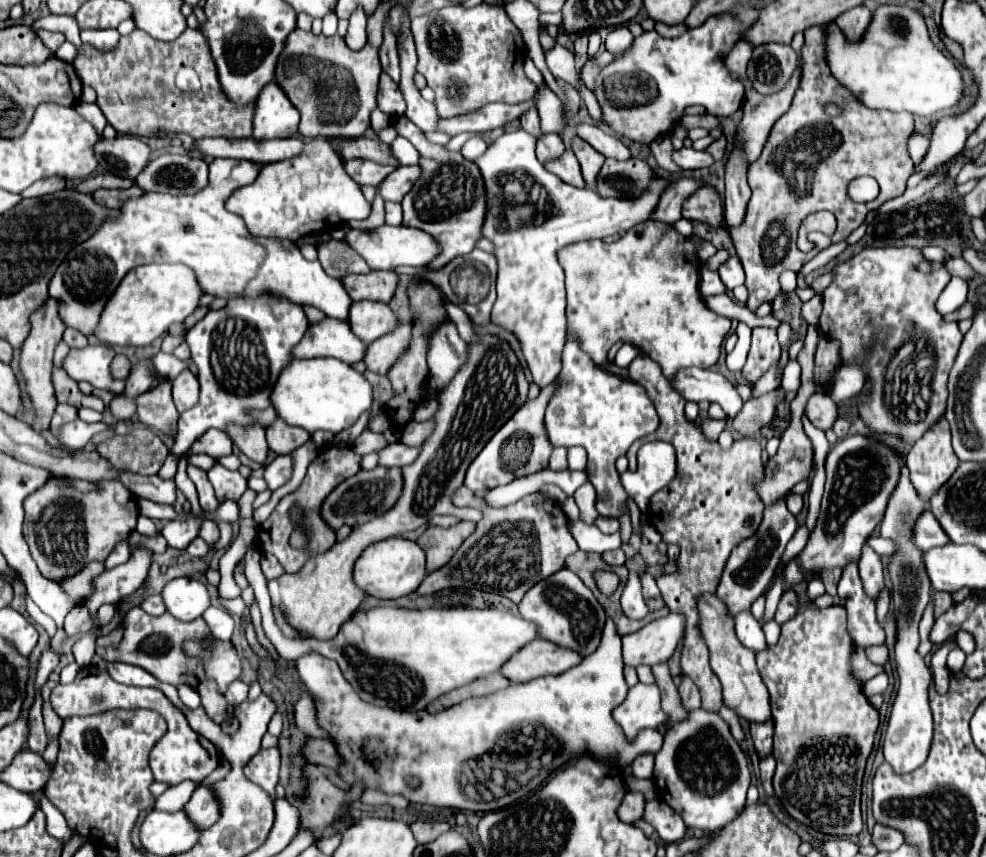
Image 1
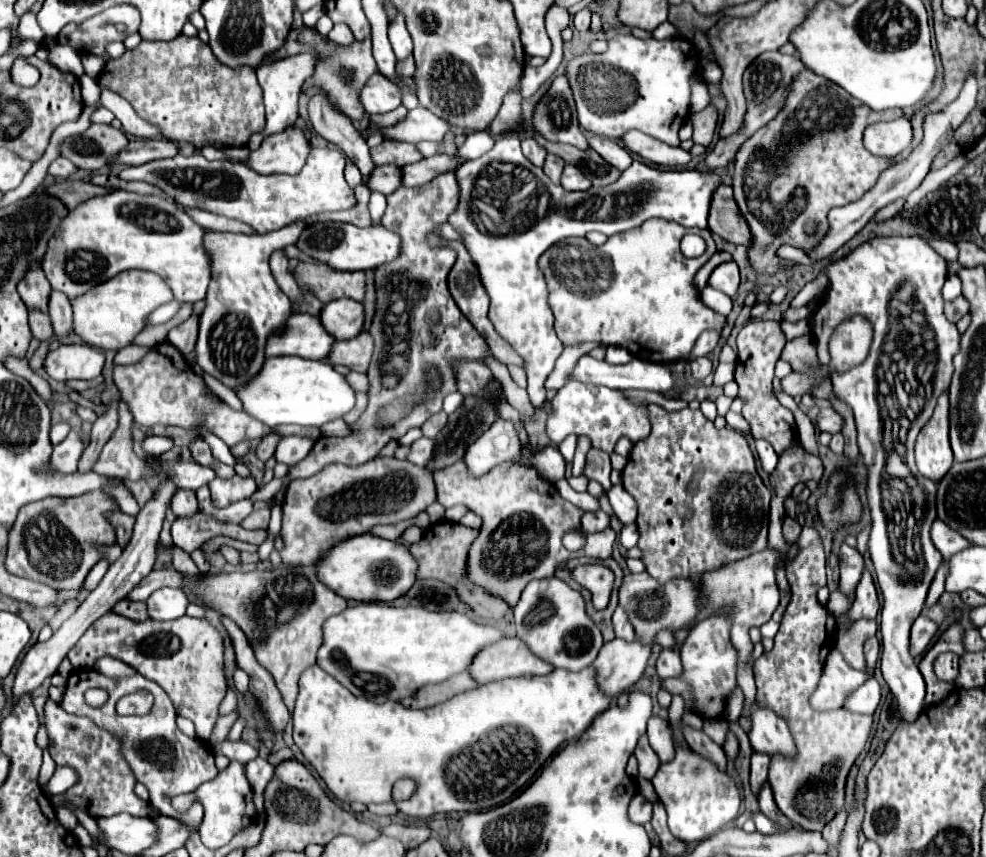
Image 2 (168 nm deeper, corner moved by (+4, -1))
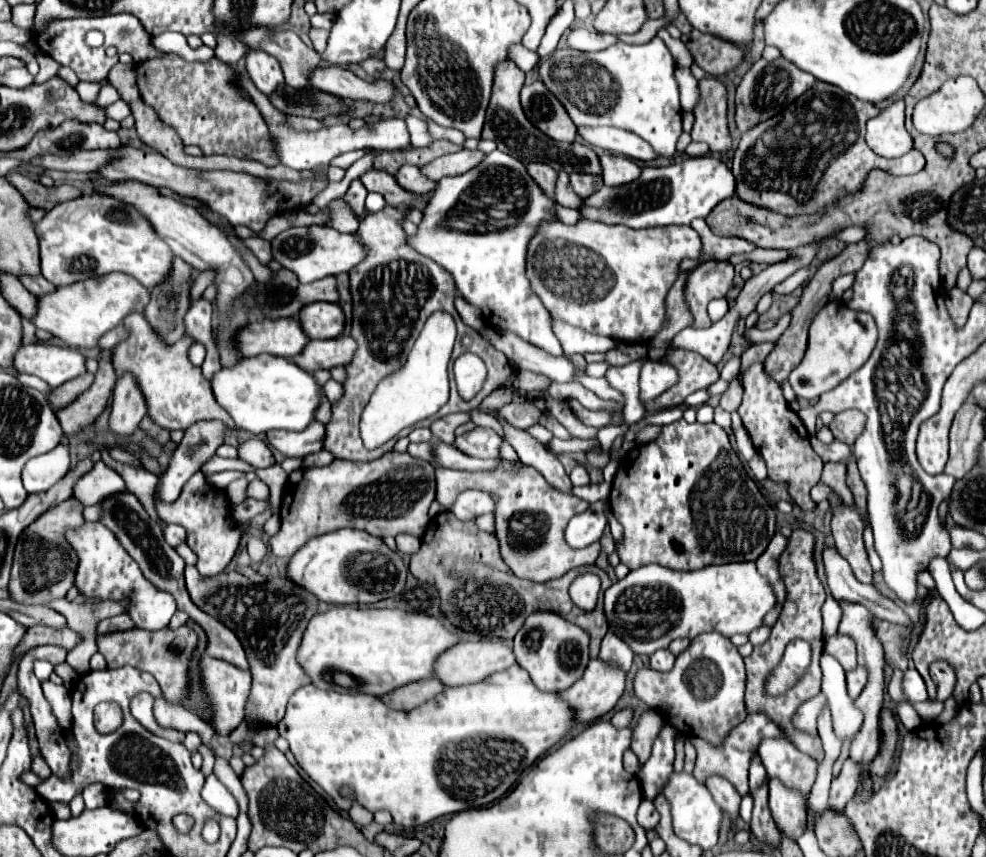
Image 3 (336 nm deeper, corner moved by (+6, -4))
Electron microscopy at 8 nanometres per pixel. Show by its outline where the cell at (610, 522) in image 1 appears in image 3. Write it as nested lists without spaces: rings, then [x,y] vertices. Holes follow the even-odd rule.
[[[603,502],[591,504],[583,514],[571,518],[565,530],[565,540],[575,550],[585,548],[601,538],[605,526],[607,526],[607,518],[603,514]]]

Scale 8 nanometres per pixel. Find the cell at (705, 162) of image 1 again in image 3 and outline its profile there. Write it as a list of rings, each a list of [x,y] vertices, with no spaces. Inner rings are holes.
[[[583,128],[579,130],[579,136],[597,148],[603,148],[607,152],[615,152],[615,154],[623,154],[629,156],[633,160],[641,160],[641,162],[651,162],[655,158],[659,158],[659,154],[637,134],[631,134],[627,130],[619,130],[619,128]]]

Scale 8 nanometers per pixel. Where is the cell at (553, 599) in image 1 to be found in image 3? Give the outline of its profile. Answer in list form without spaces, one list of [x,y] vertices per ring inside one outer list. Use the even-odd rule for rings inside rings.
[[[539,608],[527,616],[523,628],[515,634],[513,654],[521,668],[531,674],[531,680],[539,690],[563,692],[573,686],[587,668],[589,662],[589,636],[579,626],[567,622],[553,610]]]

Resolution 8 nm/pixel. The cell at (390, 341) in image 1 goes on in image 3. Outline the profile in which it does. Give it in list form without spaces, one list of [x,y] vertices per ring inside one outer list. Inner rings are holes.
[[[339,336],[333,340],[311,340],[307,344],[307,350],[303,350],[303,354],[293,360],[307,372],[315,372],[321,368],[331,370],[335,366],[349,366],[355,352],[357,342],[351,336]]]

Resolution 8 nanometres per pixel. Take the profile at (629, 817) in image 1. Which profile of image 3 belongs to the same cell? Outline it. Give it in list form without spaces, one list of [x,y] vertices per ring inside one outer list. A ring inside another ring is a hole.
[[[643,800],[641,802],[641,806],[639,806],[639,810],[637,810],[637,822],[645,828],[645,830],[651,830],[657,822],[659,822],[659,812],[655,810],[655,806],[653,806],[653,802],[651,800]]]

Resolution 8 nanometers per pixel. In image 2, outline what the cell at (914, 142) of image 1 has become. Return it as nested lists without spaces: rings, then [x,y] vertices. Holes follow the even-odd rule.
[[[899,117],[893,121],[879,121],[867,127],[867,137],[863,139],[869,153],[877,157],[893,159],[901,153],[913,139],[911,123],[907,117]]]

